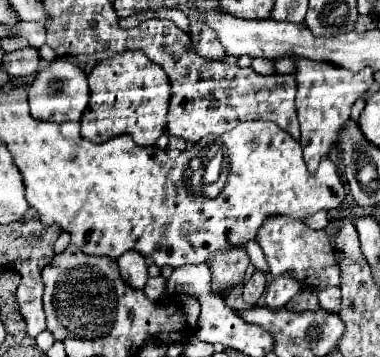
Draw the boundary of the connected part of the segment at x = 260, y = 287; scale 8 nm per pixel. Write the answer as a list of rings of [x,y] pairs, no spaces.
[[[254,272],[254,276],[244,284],[244,302],[248,306],[256,306],[264,290],[266,290],[266,274]]]

